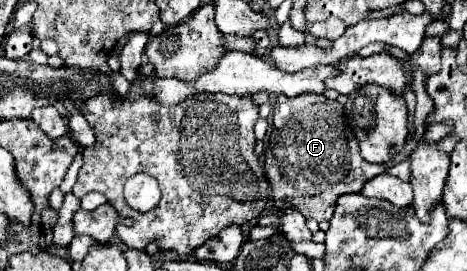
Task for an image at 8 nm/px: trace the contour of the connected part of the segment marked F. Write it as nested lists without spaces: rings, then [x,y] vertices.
[[[302,94],[296,98],[276,98],[272,134],[264,152],[264,170],[278,212],[290,208],[304,218],[324,222],[332,218],[338,196],[360,192],[368,180],[384,172],[384,166],[370,164],[360,156],[358,140],[338,100],[328,100],[322,94]]]

